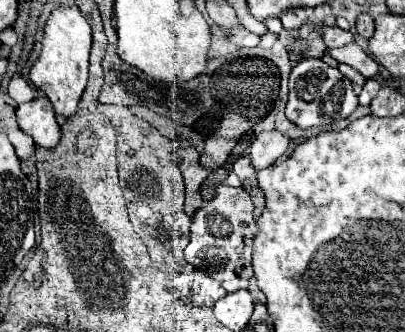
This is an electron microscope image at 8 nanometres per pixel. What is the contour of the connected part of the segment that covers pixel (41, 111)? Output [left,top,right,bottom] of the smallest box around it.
[17,97,61,147]

